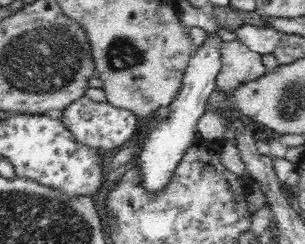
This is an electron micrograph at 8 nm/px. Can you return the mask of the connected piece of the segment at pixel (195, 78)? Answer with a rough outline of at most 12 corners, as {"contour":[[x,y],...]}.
{"contour":[[207,32],[184,86],[149,128],[139,163],[157,193],[190,147],[205,97],[216,85],[224,43]]}

